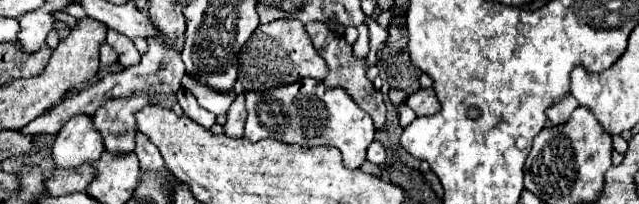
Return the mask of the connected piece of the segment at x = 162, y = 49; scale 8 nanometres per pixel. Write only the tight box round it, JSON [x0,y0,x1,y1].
[21,41,185,135]

